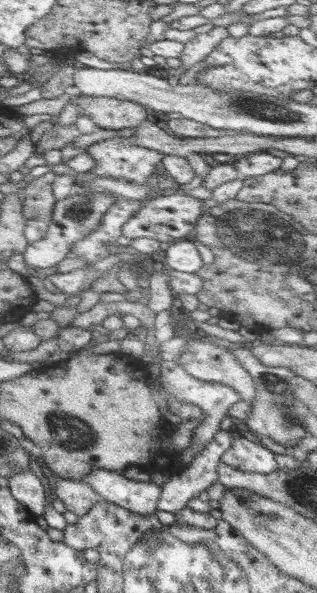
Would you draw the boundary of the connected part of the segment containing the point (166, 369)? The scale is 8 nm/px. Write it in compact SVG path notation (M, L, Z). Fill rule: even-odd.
M163 360L159 364L160 374L157 381L160 383L160 389L169 393L173 399L177 399L180 403L195 405L203 411L203 419L192 432L190 446L181 450L181 465L186 467L193 461L193 457L202 451L204 445L211 441L211 438L219 430L219 422L227 415L227 409L233 403L241 401L241 397L239 397L239 393L225 385L205 382L191 377L177 362Z

